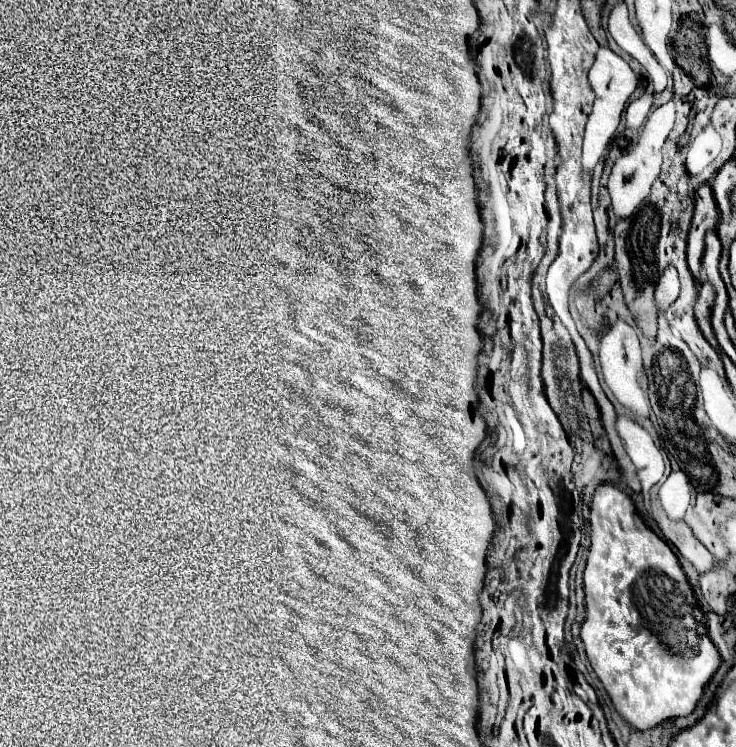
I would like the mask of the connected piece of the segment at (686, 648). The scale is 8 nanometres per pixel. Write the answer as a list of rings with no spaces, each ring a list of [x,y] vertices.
[[[600,484],[592,496],[592,506],[590,506],[590,538],[592,538],[592,544],[590,544],[590,554],[588,554],[588,562],[586,562],[586,570],[584,570],[584,592],[586,592],[586,622],[582,624],[580,628],[580,638],[586,646],[586,654],[588,654],[588,660],[596,672],[596,676],[600,678],[600,682],[604,684],[616,712],[628,722],[632,724],[636,730],[648,730],[648,728],[654,728],[658,726],[662,720],[668,720],[668,718],[676,718],[676,716],[688,716],[694,708],[696,708],[696,702],[698,698],[702,696],[702,690],[704,686],[708,684],[708,680],[712,678],[712,674],[718,670],[720,666],[720,654],[718,650],[714,648],[712,640],[706,636],[706,628],[702,624],[700,618],[696,618],[696,596],[680,568],[680,562],[678,558],[674,556],[674,552],[670,550],[670,546],[660,540],[650,528],[646,528],[646,524],[642,522],[642,518],[638,516],[636,508],[634,508],[634,502],[622,492],[618,490],[616,486],[612,484]]]

